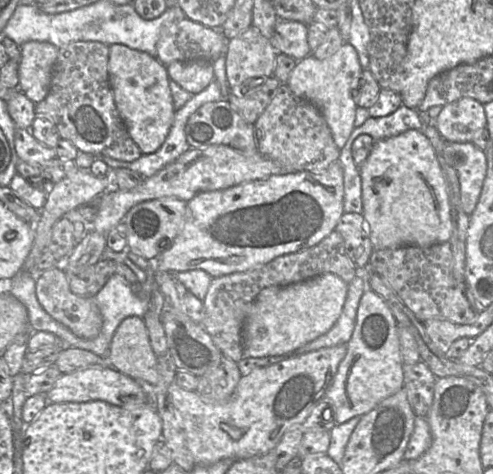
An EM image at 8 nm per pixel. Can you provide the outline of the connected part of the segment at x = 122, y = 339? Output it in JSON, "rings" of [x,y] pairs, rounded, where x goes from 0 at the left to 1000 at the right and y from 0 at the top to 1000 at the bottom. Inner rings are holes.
{"rings":[[[262,667],[237,690],[219,743],[217,768],[268,800],[290,800],[308,812],[323,802],[320,768],[288,669]]]}

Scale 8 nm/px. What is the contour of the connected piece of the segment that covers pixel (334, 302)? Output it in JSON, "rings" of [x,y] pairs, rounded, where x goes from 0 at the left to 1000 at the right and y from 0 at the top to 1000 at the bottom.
{"rings":[[[673,576],[584,603],[550,603],[519,627],[493,692],[495,753],[568,751],[667,700],[686,677],[706,618],[706,599]]]}

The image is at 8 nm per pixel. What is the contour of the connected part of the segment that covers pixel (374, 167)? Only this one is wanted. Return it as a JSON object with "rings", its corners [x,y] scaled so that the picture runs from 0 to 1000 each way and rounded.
{"rings":[[[832,272],[759,300],[728,367],[734,454],[759,527],[913,508],[917,462],[907,382],[892,335],[856,274]]]}

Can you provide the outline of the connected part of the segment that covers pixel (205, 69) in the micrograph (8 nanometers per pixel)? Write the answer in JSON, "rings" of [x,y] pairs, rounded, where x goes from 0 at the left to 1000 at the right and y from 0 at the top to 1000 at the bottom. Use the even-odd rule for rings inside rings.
{"rings":[[[412,124],[351,129],[337,146],[343,165],[387,198],[406,196],[436,167],[432,131]]]}

